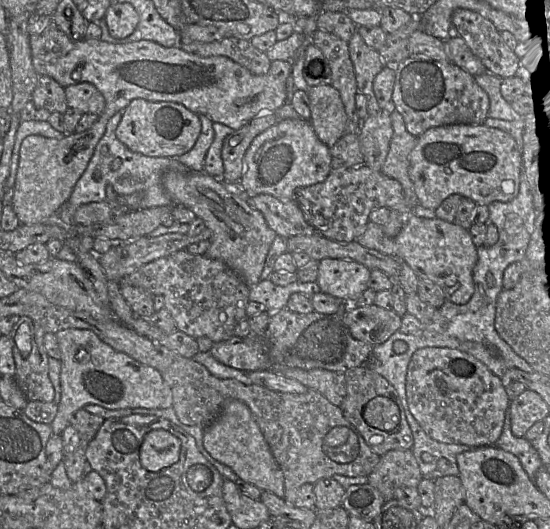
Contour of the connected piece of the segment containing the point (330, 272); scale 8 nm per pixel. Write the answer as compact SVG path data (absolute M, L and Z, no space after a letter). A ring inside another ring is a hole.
M325 258L319 261L317 283L322 293L355 303L370 286L371 270L353 260Z

